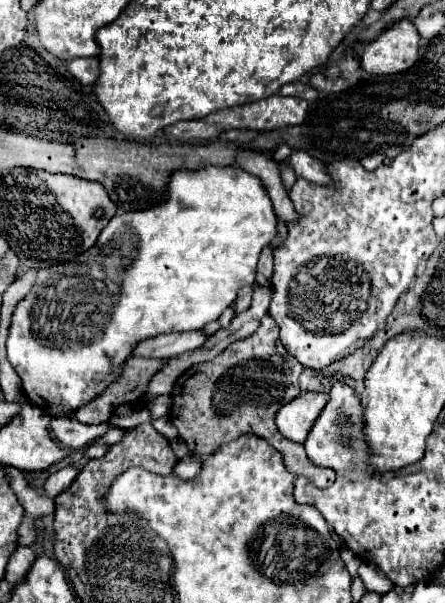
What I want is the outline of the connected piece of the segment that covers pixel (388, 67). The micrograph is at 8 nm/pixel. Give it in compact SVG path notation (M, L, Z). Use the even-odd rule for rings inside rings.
M401 19L365 45L361 67L371 75L395 75L411 69L417 59L419 31L409 19Z

